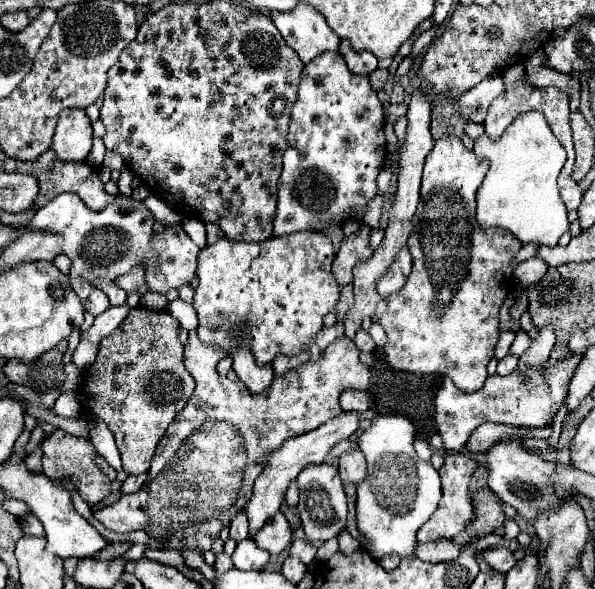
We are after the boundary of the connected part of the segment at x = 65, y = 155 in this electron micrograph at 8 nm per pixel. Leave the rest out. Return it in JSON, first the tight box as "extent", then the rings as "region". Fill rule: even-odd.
{"extent":[50,109,92,161],"region":[[[64,109],[50,145],[60,161],[86,161],[92,149],[92,123],[82,109]]]}

